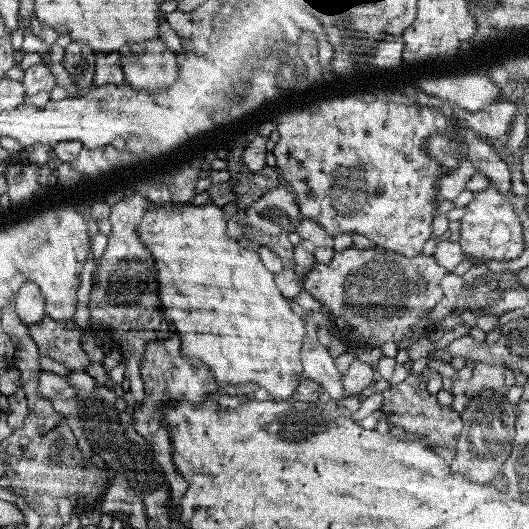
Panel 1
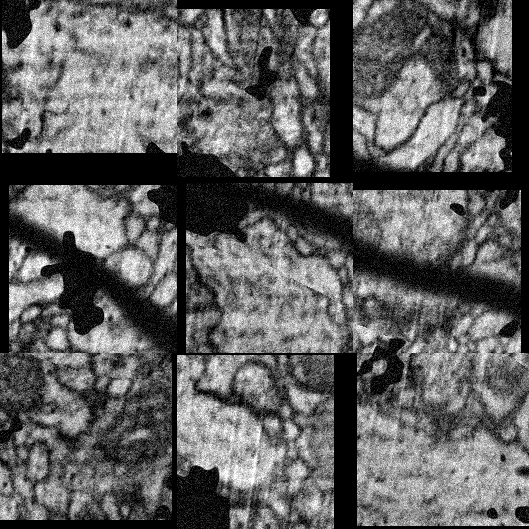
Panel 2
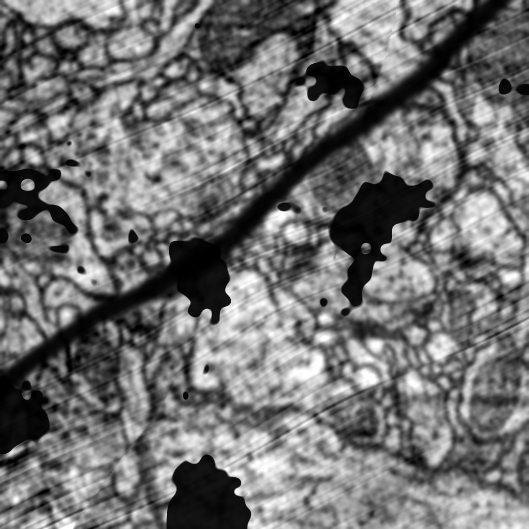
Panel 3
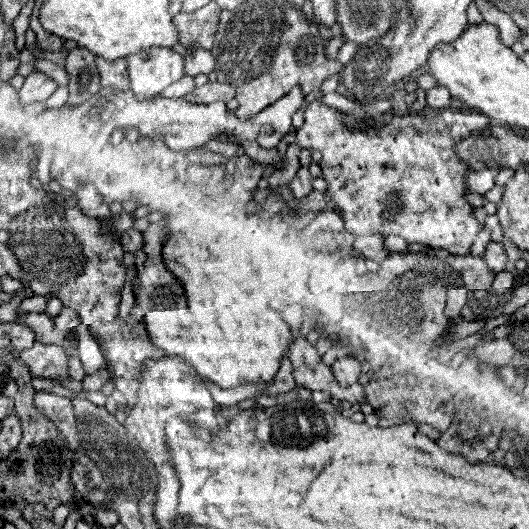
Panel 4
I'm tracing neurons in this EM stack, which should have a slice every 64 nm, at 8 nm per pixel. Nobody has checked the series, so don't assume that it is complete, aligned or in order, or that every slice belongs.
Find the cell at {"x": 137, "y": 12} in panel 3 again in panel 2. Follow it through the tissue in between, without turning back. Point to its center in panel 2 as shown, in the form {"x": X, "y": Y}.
{"x": 134, "y": 226}

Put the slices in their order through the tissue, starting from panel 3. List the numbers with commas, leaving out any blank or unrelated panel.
3, 2, 1, 4

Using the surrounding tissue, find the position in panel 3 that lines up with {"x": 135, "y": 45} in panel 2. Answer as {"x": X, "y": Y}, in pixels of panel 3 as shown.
{"x": 301, "y": 450}

